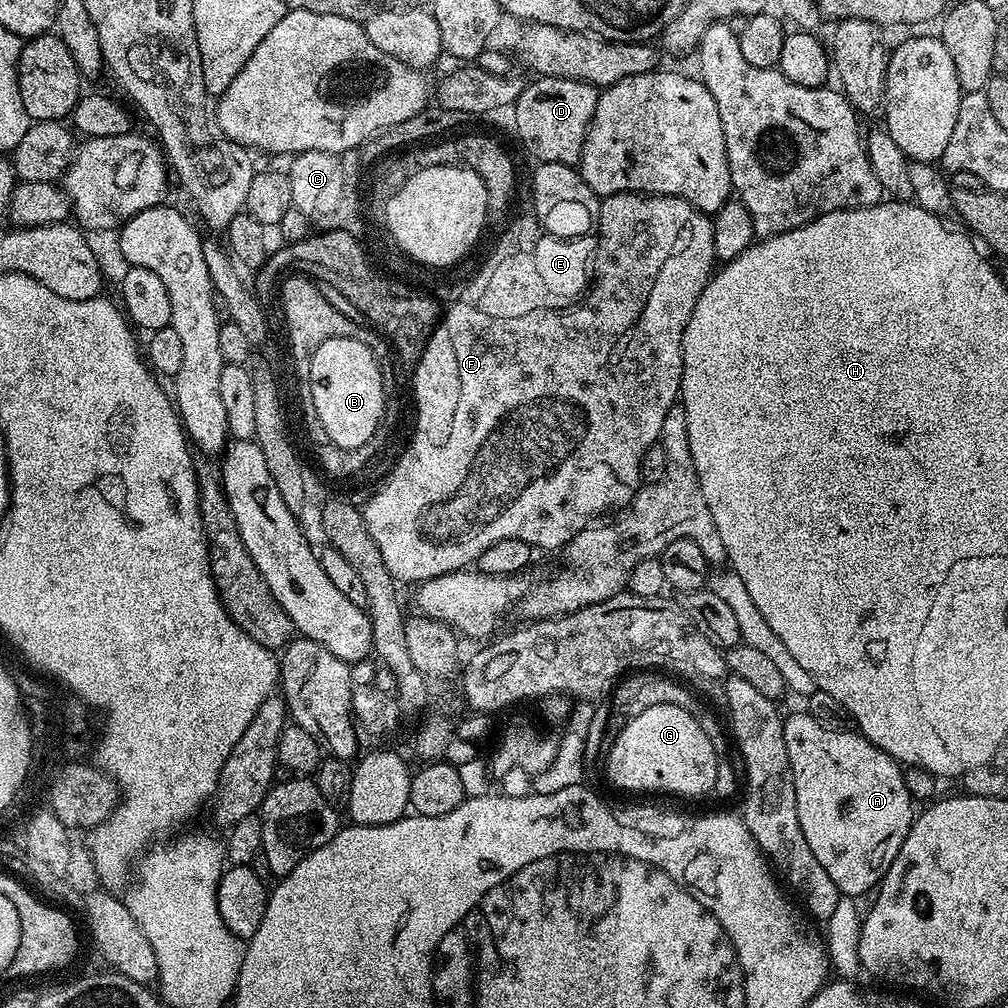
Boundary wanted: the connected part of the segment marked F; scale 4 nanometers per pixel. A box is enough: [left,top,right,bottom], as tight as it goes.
[362,192,717,586]

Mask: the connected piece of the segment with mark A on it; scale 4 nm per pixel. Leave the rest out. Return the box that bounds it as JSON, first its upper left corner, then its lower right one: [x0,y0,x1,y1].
[784,710,914,898]

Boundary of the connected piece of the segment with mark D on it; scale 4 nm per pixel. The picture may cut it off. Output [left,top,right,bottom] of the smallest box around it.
[514,76,601,165]

